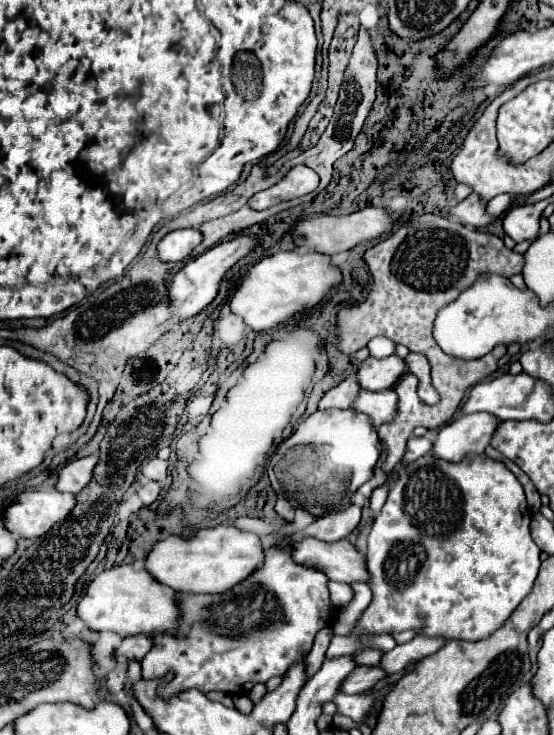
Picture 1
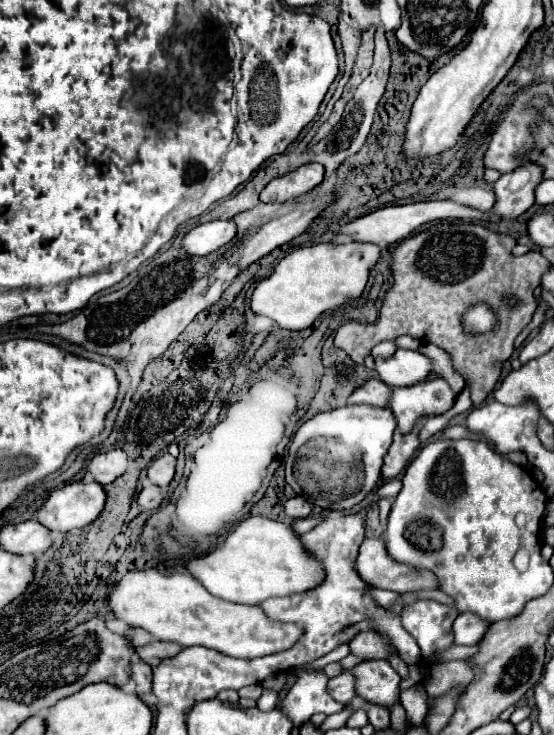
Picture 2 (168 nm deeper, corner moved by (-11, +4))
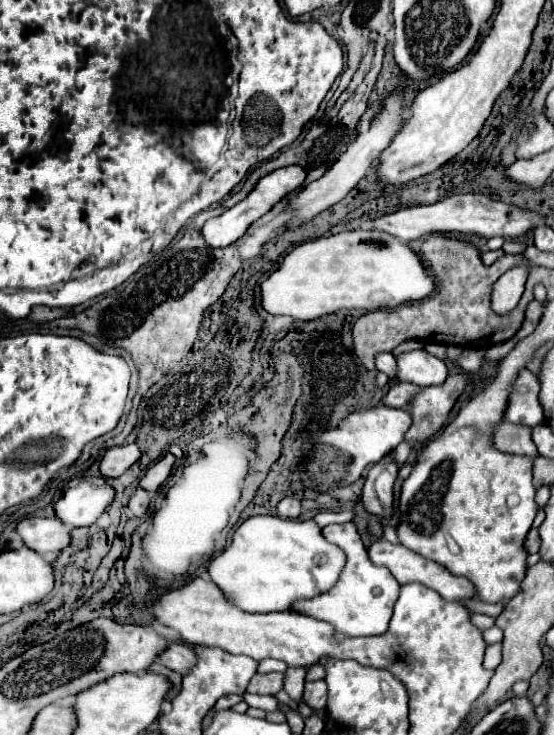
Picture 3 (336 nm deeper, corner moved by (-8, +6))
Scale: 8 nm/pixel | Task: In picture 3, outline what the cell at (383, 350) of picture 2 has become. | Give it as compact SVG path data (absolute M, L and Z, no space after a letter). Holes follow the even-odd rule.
M379 352L377 356L375 356L375 366L377 366L377 370L381 370L381 372L385 372L389 378L391 378L391 374L393 374L393 366L395 366L395 360L393 360L393 354L391 352Z

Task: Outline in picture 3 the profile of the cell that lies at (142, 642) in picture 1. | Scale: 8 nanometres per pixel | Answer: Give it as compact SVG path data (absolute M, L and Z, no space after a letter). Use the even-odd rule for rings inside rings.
M169 642L165 646L165 650L157 656L157 662L167 666L169 670L175 670L179 674L185 674L185 670L189 670L195 662L195 654L187 644L175 644Z

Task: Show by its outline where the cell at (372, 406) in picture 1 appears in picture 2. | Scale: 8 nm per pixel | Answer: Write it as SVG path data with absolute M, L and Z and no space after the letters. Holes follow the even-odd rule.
M432 378L414 386L394 388L390 404L398 420L398 430L406 434L422 416L440 416L448 412L454 400L456 392L452 392L450 384L442 378Z

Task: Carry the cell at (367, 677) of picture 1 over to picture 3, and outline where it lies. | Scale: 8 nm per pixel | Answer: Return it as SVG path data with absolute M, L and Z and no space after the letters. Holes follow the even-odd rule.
M315 680L315 682L305 682L305 694L303 702L309 704L315 710L321 710L327 706L327 686L325 680Z

